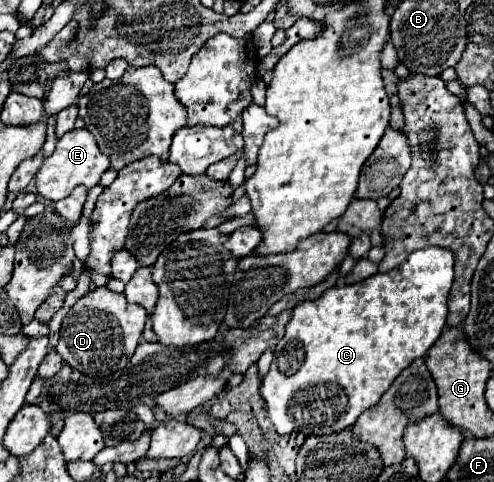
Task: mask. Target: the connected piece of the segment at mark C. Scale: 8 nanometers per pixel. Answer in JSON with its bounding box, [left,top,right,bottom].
[260,246,454,436]

